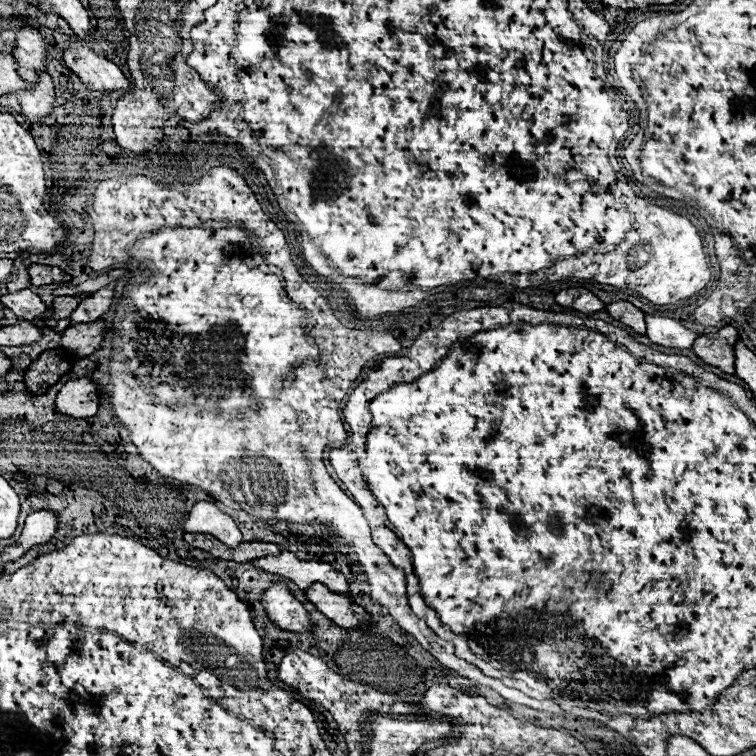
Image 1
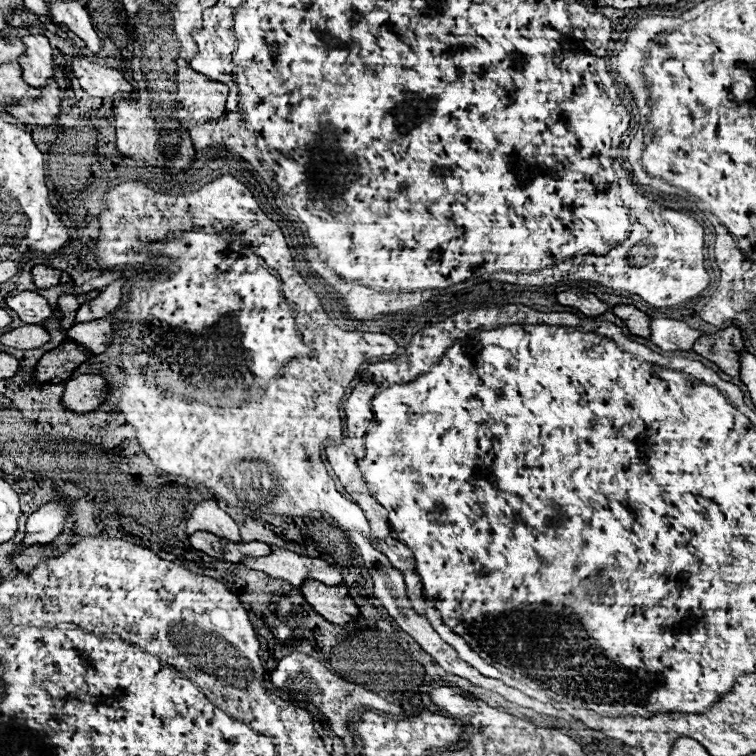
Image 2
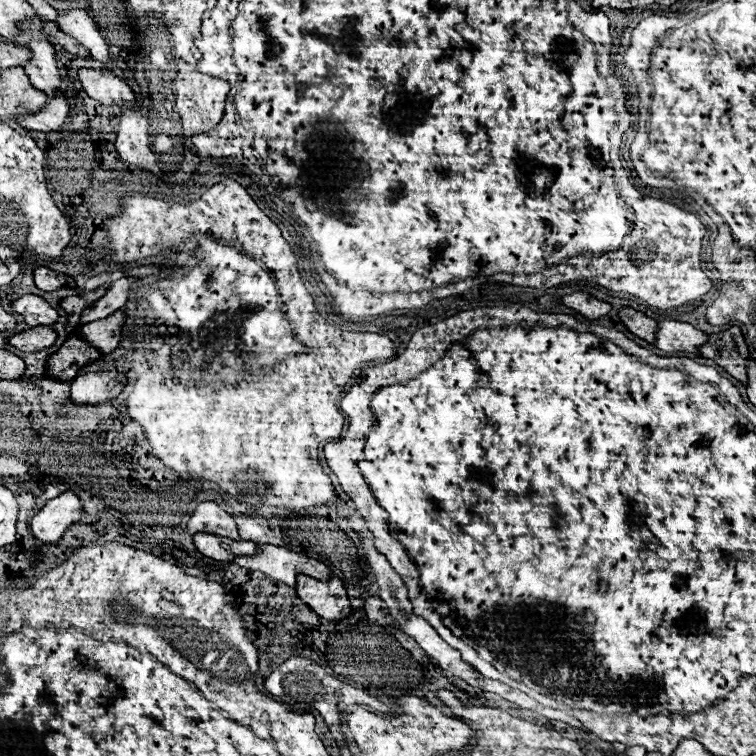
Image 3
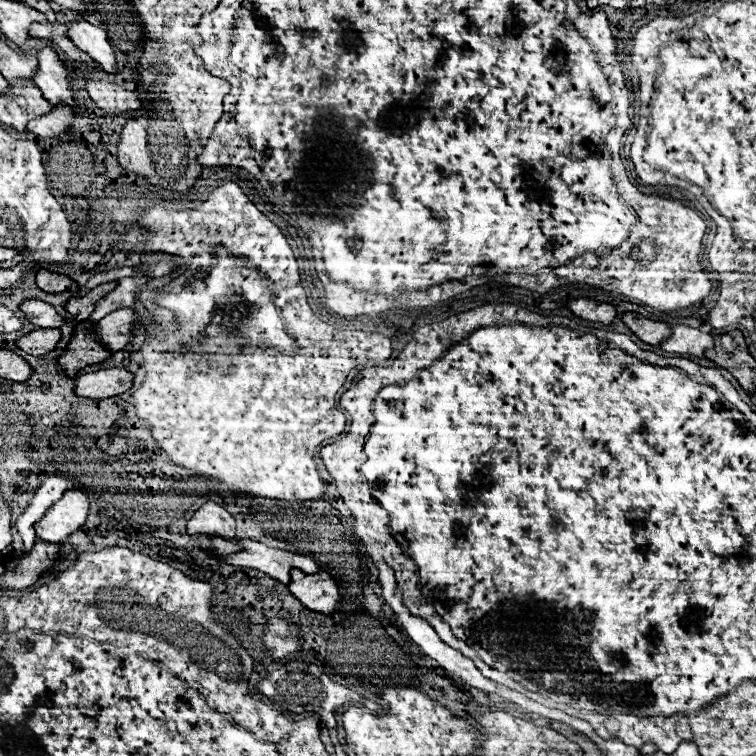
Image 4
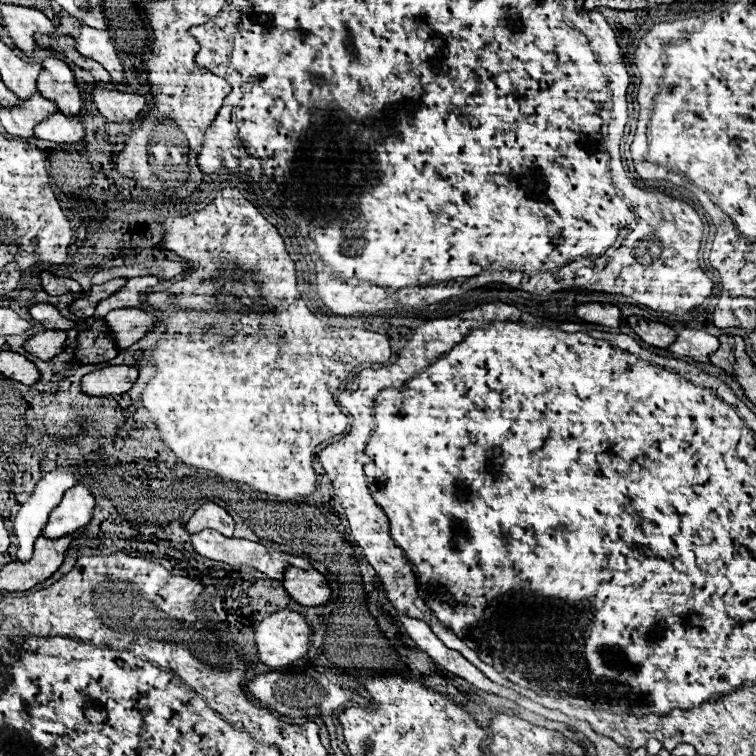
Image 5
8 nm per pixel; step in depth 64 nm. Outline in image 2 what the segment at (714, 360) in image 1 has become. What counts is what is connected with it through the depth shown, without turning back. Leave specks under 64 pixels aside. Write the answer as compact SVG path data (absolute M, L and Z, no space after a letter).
M728 326L726 330L720 330L716 334L700 336L694 342L692 350L704 356L706 360L714 362L716 366L720 366L726 374L740 376L738 358L740 358L740 352L744 352L744 342L736 326Z

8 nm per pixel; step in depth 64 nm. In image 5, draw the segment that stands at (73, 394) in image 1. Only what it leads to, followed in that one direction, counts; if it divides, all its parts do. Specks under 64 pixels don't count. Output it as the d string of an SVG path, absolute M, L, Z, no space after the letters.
M108 366L82 376L82 392L88 396L112 396L132 388L138 378L138 370L132 366Z

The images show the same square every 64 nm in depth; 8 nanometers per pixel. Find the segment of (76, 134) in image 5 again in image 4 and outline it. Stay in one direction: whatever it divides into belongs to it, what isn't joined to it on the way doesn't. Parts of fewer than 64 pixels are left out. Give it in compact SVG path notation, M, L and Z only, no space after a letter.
M56 104L48 114L34 118L28 122L28 130L34 132L38 138L54 138L62 132L66 132L74 122L72 108L64 104Z

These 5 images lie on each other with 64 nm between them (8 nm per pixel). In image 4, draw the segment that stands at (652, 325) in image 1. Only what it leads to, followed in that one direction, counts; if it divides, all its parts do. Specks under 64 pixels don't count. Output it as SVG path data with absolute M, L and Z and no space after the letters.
M672 324L670 336L660 344L666 352L678 352L678 354L694 354L696 358L704 356L704 348L712 348L714 340L712 334L700 332L692 326L684 324Z

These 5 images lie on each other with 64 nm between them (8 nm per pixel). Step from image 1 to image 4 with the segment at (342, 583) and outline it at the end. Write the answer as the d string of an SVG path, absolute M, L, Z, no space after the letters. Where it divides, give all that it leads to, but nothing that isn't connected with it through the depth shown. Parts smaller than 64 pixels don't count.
M240 540L238 544L244 544L244 552L236 552L232 556L224 556L228 564L234 566L244 566L244 568L254 568L264 574L268 574L274 580L280 580L282 584L290 584L290 570L298 568L306 574L318 574L322 568L308 556L302 554L292 554L288 550L278 550L270 548L262 542L256 540Z

